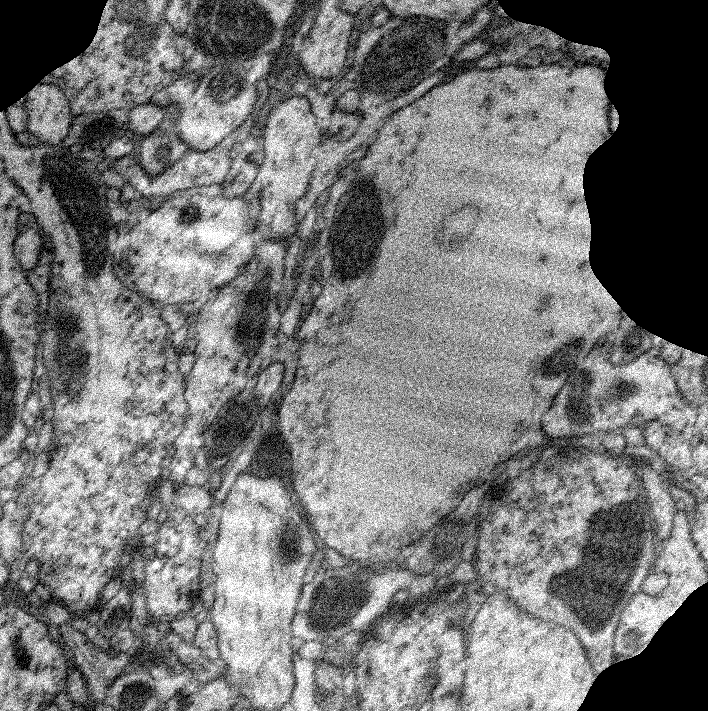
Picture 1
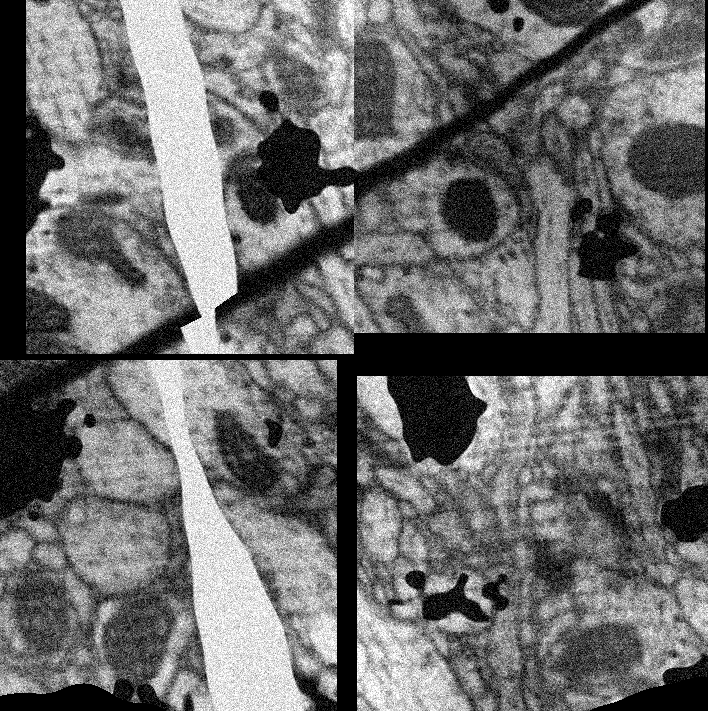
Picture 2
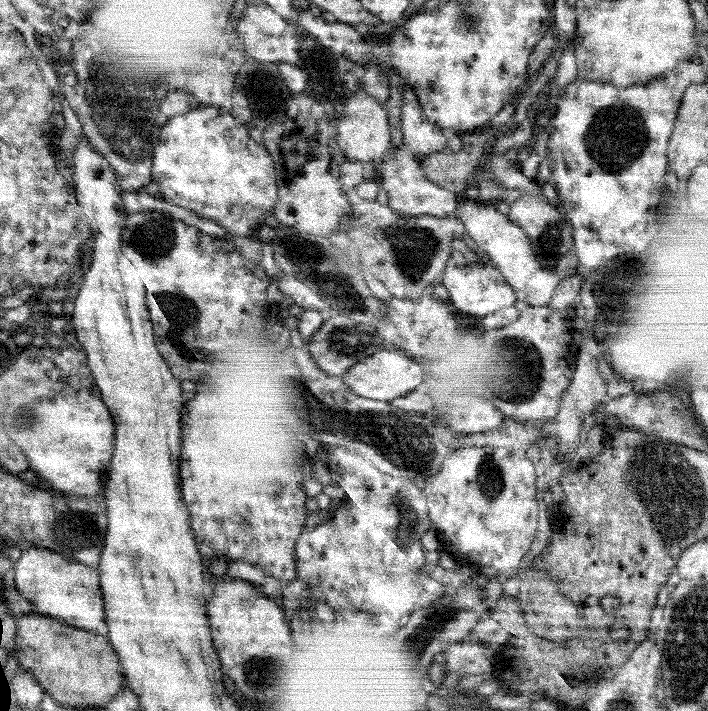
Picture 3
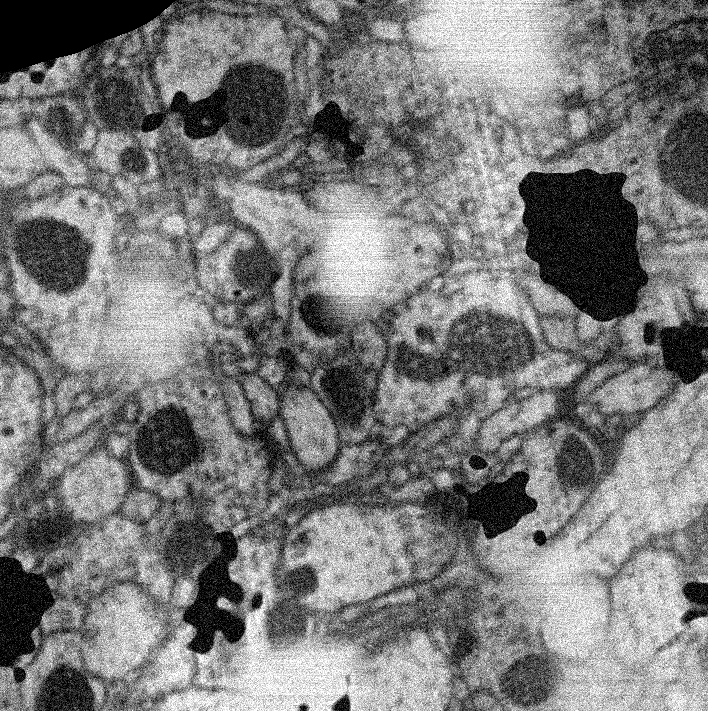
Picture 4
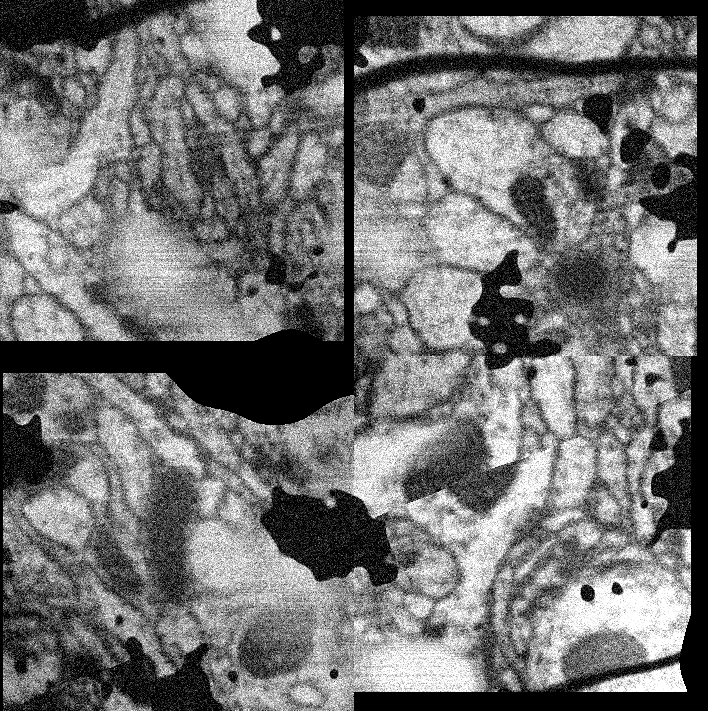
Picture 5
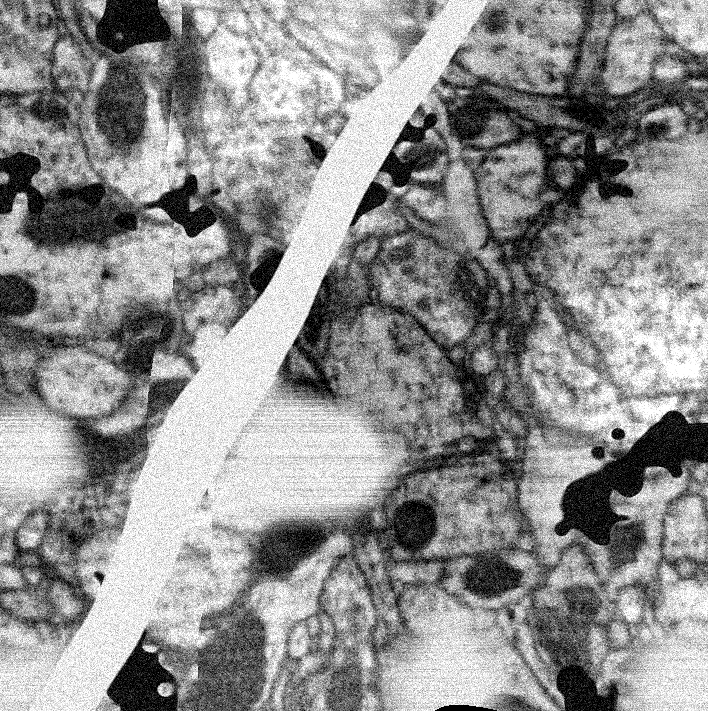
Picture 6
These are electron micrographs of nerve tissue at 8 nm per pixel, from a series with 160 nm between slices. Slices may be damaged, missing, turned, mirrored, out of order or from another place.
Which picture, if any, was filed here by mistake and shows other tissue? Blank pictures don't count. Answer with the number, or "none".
1

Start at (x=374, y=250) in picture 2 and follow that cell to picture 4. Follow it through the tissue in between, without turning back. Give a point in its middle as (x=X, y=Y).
(x=370, y=346)

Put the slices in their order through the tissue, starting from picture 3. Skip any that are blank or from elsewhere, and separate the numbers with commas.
3, 4, 2, 5, 6

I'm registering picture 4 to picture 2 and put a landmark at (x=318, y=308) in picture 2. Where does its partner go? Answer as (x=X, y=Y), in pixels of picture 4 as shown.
(x=427, y=477)

